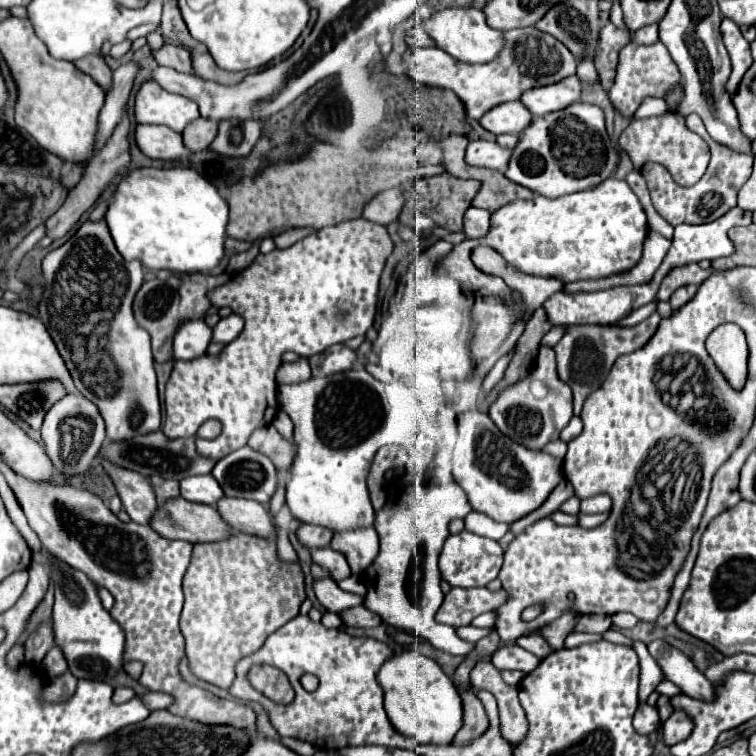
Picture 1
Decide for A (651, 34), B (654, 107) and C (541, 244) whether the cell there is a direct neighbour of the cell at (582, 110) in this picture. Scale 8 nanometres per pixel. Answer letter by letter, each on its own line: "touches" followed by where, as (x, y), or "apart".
A: apart
B: apart
C: touches (574, 192)

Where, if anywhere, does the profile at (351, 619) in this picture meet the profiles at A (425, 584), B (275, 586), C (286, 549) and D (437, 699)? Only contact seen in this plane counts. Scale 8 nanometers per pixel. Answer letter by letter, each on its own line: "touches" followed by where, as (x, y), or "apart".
A: touches (374, 612)
B: apart
C: apart
D: apart

